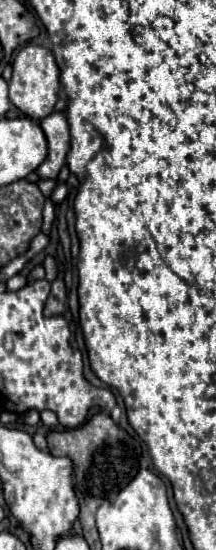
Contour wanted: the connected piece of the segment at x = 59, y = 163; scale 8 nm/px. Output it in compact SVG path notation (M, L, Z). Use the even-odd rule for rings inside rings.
M51 113L41 121L41 129L45 133L49 153L35 173L41 179L57 179L59 169L63 167L69 153L69 125L63 113Z

